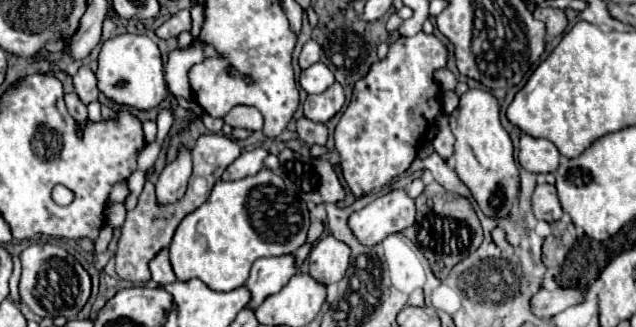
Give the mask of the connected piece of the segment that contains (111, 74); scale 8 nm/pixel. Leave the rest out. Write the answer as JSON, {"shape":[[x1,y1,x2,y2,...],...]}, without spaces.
{"shape":[[137,33,115,35,103,43,99,53,97,79,99,79,99,91,119,105,151,109,167,97,161,51,155,45,155,41,151,41,149,37,141,37]]}

